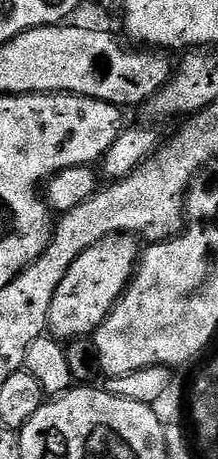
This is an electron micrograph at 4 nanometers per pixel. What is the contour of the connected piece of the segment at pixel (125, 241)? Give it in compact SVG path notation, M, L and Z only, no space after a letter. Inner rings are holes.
M131 234L106 236L97 242L97 246L89 246L89 250L69 266L65 278L61 278L61 286L57 286L57 294L53 294L47 319L50 335L60 342L70 342L94 334L123 297L140 255L140 241Z

